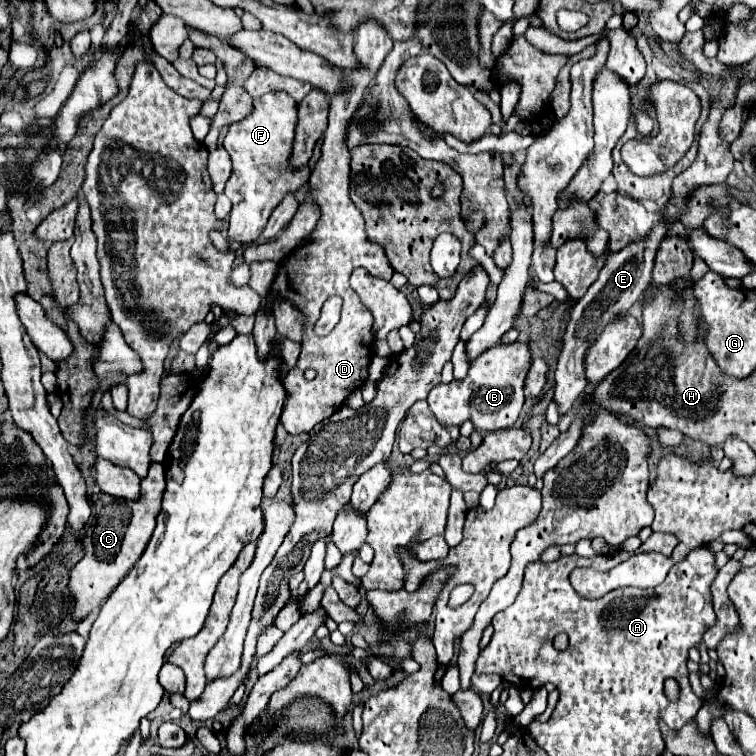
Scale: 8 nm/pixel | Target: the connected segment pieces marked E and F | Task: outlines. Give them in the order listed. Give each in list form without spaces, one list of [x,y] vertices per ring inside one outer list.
[[[658,224],[658,228],[654,228],[654,232],[650,232],[650,236],[646,236],[646,240],[628,244],[626,248],[622,248],[622,252],[612,252],[606,258],[606,264],[600,270],[598,280],[588,288],[588,292],[574,306],[572,318],[570,318],[566,334],[564,334],[564,348],[558,358],[558,368],[556,368],[554,402],[558,404],[560,416],[568,414],[576,406],[576,402],[586,386],[586,378],[584,378],[586,348],[590,348],[594,344],[594,340],[598,338],[598,334],[602,332],[602,328],[606,324],[610,324],[616,316],[628,314],[632,304],[638,302],[642,298],[644,290],[650,286],[654,256],[656,256],[656,250],[664,236],[666,236],[666,224]]]
[[[284,92],[264,94],[254,98],[250,116],[234,122],[224,138],[224,148],[232,158],[232,176],[226,182],[226,196],[232,200],[230,240],[252,244],[260,238],[272,210],[290,192],[300,190],[310,178],[310,166],[294,168],[290,164],[290,152],[294,144],[294,128],[298,124],[298,108],[292,96]]]

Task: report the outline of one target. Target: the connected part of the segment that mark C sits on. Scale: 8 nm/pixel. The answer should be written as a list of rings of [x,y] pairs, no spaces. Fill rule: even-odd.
[[[152,464],[148,476],[142,480],[140,500],[118,500],[108,494],[94,496],[92,524],[88,526],[84,548],[86,556],[72,568],[70,596],[74,598],[74,620],[86,618],[92,610],[102,606],[110,592],[120,584],[130,566],[142,556],[156,524],[158,508],[162,504],[162,492],[166,490],[166,474],[162,464]]]

